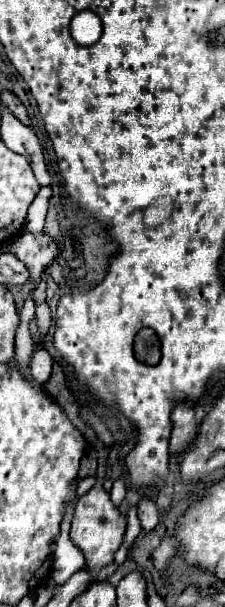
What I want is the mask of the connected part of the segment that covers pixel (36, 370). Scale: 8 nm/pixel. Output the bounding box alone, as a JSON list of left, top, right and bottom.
[29,345,53,383]

